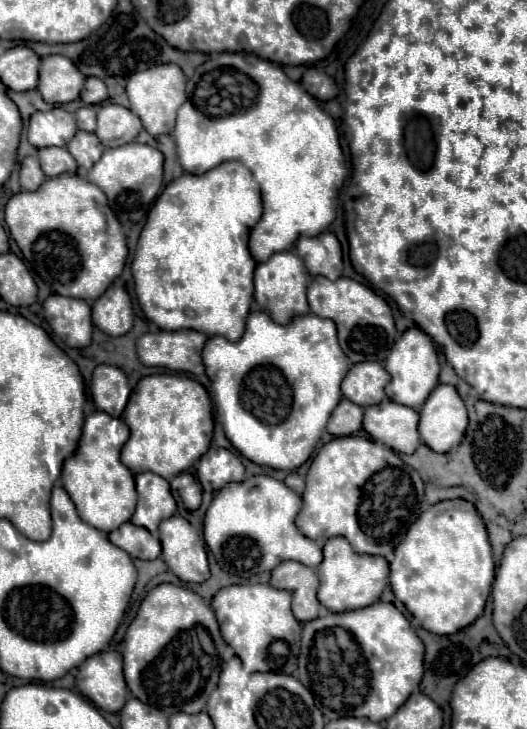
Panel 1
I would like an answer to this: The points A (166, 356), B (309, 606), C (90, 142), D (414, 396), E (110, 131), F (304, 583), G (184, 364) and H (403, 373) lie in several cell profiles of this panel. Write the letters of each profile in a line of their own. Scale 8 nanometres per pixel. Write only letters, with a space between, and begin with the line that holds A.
A G
B F
C
D H
E

